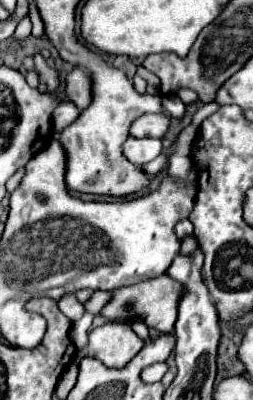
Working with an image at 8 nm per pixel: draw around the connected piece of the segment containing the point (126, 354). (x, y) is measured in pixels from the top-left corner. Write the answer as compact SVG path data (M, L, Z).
M107 322L89 332L89 342L79 350L79 358L97 358L109 368L123 368L139 354L143 340L133 332L131 324Z

